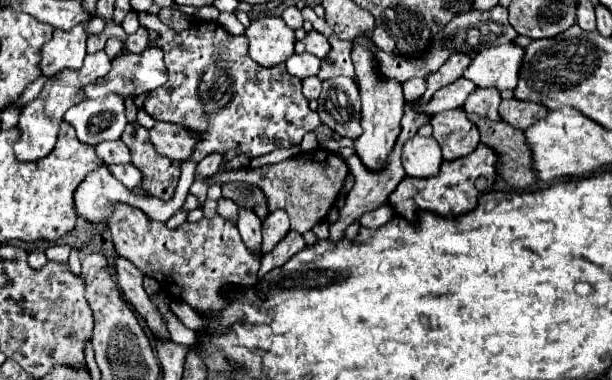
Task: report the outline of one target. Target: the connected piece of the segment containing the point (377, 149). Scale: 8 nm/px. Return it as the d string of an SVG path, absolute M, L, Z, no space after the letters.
M366 34L354 38L352 62L356 66L356 84L362 98L362 128L364 128L364 134L356 140L354 150L370 170L380 170L400 134L400 120L404 114L406 100L402 96L402 86L396 80L384 78L380 74L380 66L372 48L374 44Z

